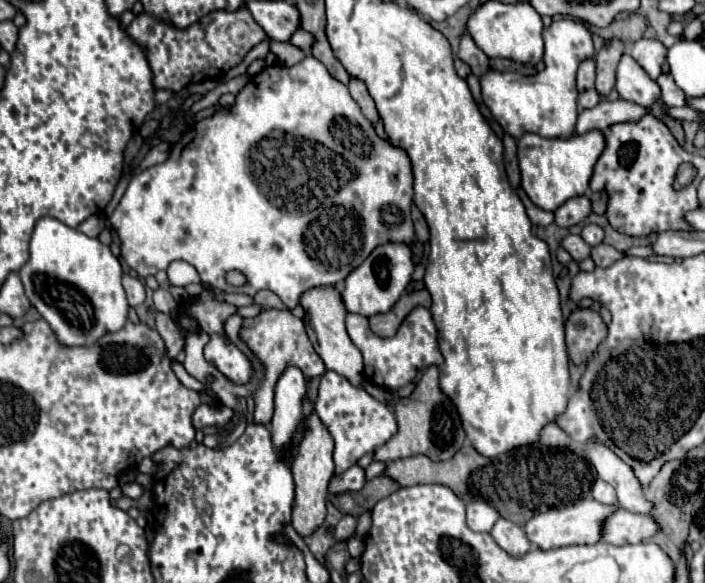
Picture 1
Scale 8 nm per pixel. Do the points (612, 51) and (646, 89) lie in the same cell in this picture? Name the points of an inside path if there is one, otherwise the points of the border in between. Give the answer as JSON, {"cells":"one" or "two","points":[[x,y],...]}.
{"cells":"two","points":[[615,88],[617,66],[620,62],[620,59],[622,58],[622,55],[627,50]]}

